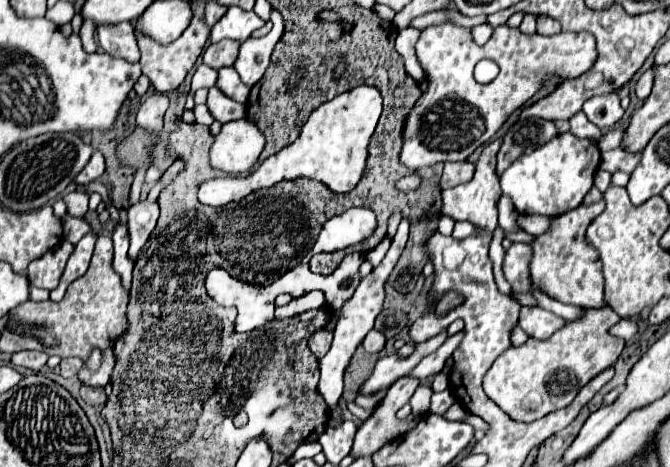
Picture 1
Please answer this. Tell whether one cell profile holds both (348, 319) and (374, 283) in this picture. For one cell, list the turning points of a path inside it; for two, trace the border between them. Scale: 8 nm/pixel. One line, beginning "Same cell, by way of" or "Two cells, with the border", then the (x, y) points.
Same cell, by way of (358, 301)

